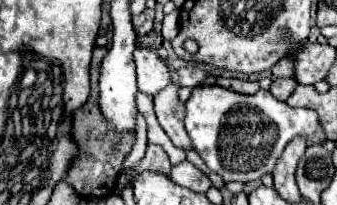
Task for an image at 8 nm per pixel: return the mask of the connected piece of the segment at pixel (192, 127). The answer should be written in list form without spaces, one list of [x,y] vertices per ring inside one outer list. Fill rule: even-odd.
[[[218,85],[194,87],[186,101],[186,131],[194,143],[194,149],[204,163],[228,181],[256,181],[266,173],[272,173],[280,151],[296,135],[310,137],[320,129],[316,111],[294,109],[284,101],[278,101],[270,91],[258,91],[256,95],[240,95]],[[222,145],[222,165],[220,165]]]

